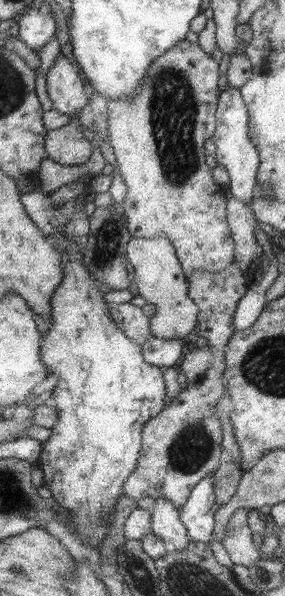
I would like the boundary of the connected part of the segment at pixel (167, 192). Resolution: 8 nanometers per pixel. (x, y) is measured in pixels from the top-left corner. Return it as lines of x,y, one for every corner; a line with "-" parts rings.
183,40
149,65
133,98
106,103
107,122
104,127
108,128
117,167
128,188
123,208
129,233
133,238
167,236
181,262
187,283
195,270
217,273
236,261
233,231
226,217
226,187
217,185
213,179
203,147
207,139
213,138
217,125
219,75
219,63
215,59
204,53
198,43

